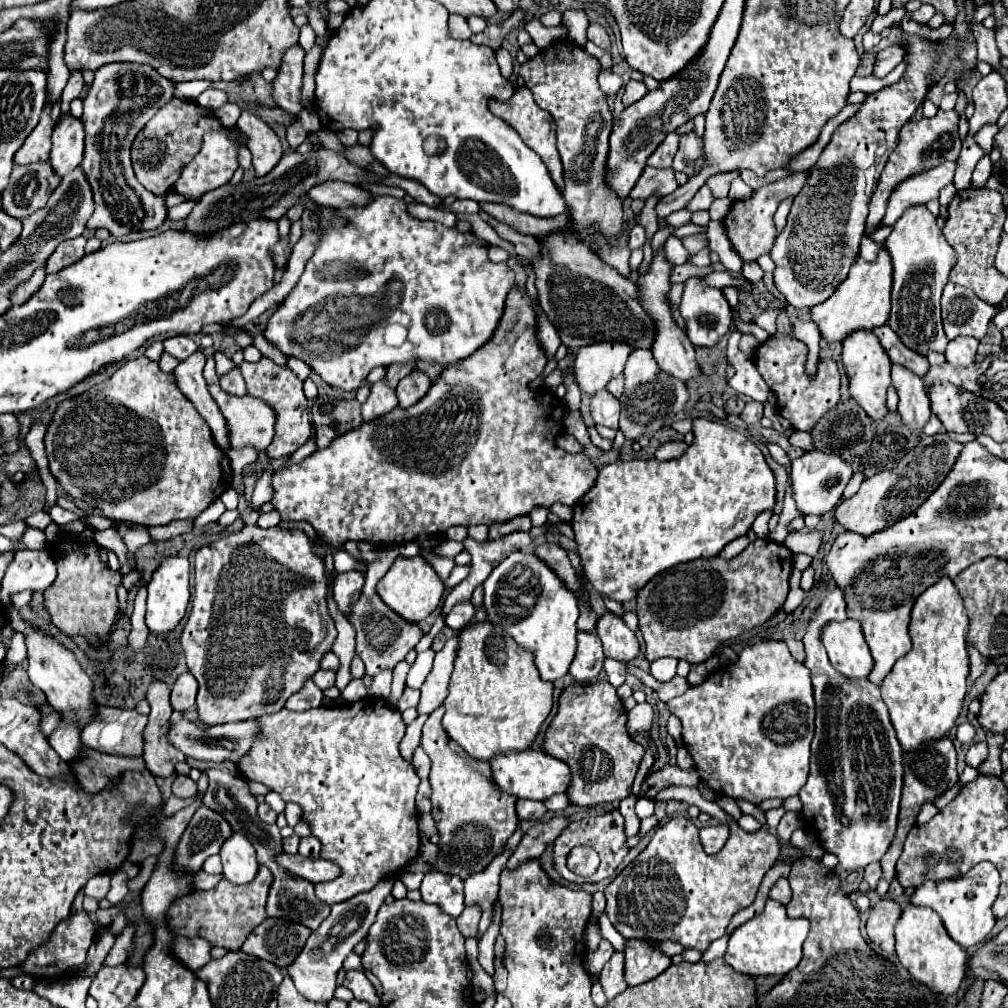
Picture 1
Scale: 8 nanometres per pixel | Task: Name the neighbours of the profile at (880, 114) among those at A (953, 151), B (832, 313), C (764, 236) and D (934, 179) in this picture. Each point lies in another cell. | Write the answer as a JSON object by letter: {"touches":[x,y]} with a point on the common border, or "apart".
{"A":{"touches":[880,173]},"B":{"touches":[838,285]},"C":{"touches":[805,183]},"D":"apart"}

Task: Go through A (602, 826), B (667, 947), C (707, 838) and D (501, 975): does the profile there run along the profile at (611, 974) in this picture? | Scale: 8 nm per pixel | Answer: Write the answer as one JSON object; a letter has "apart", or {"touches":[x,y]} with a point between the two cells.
{"A":"apart","B":"apart","C":"apart","D":"apart"}

